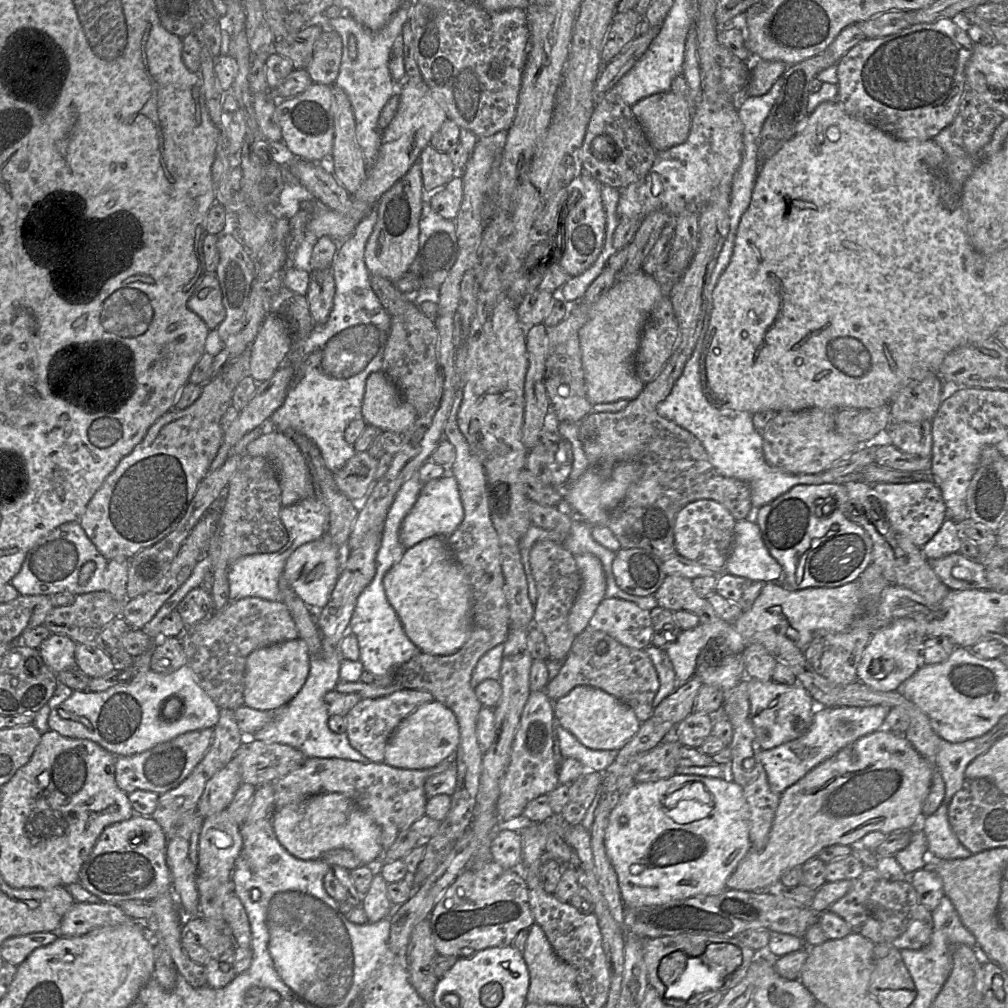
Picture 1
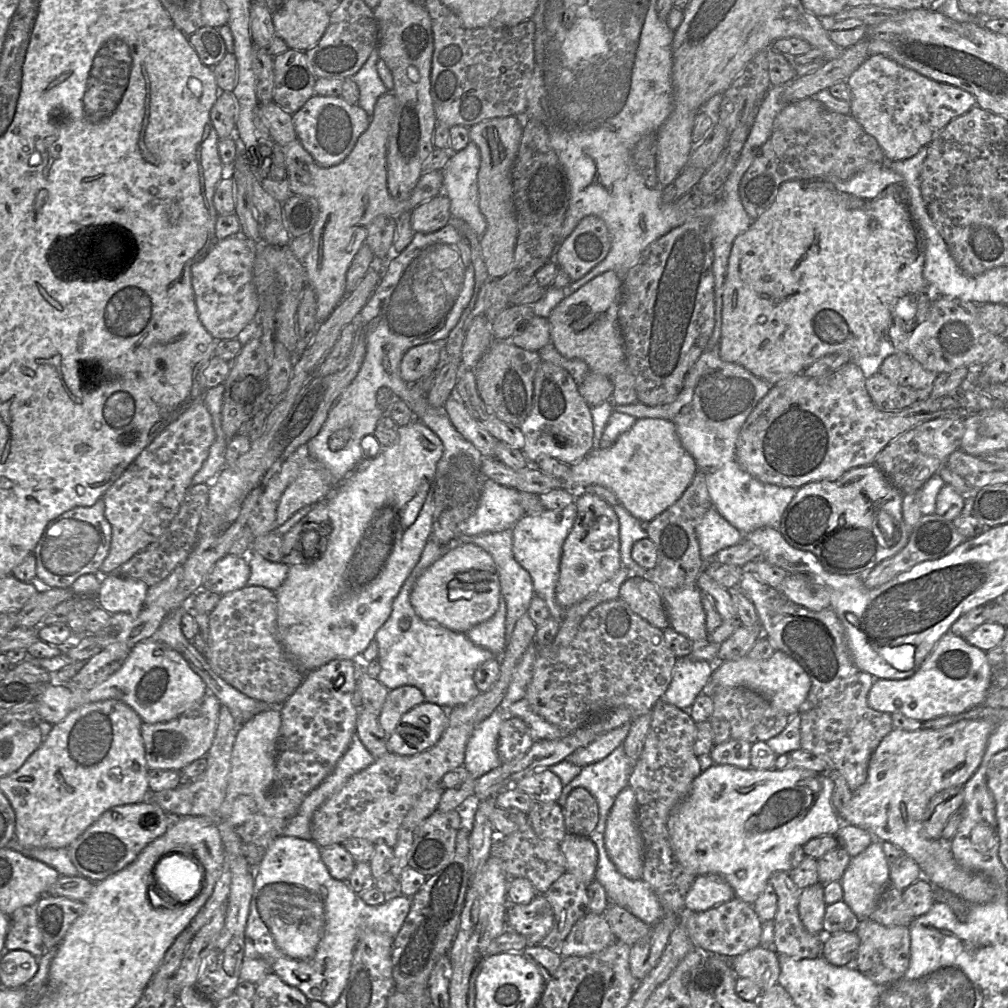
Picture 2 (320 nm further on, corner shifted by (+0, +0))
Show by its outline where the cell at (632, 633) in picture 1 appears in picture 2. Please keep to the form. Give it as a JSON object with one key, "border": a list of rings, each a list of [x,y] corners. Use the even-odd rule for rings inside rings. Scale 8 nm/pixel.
{"border":[[[637,576],[629,577],[619,589],[619,598],[652,626],[660,630],[670,627],[660,591],[652,582]]]}

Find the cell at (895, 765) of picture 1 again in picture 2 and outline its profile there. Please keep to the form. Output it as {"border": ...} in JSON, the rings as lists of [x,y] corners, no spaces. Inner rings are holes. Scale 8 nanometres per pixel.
{"border":[[[964,719],[941,729],[919,729],[913,732],[893,729],[872,754],[865,783],[852,792],[850,802],[843,809],[837,810],[839,818],[843,824],[870,832],[882,843],[889,842],[899,847],[921,868],[921,878],[928,880],[934,887],[952,892],[967,904],[984,904],[992,901],[996,894],[992,882],[981,873],[967,871],[960,867],[950,850],[949,841],[926,837],[923,827],[924,814],[933,796],[950,787],[963,787],[977,771],[992,731],[992,723],[984,719]]]}

